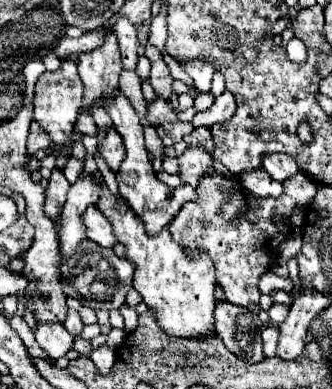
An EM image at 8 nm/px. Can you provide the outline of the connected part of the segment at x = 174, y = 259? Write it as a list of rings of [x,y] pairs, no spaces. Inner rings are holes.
[[[103,185],[103,195],[97,203],[99,211],[113,223],[113,235],[117,239],[117,243],[125,245],[127,253],[125,259],[129,259],[135,265],[135,291],[139,291],[139,295],[143,297],[143,303],[155,311],[155,321],[157,325],[169,335],[169,337],[207,337],[211,331],[215,331],[215,307],[221,299],[215,297],[215,271],[213,271],[213,261],[209,259],[209,255],[197,255],[197,259],[189,259],[185,255],[185,251],[171,239],[171,233],[167,231],[167,227],[161,231],[161,235],[157,237],[149,237],[143,229],[141,219],[137,219],[137,215],[133,213],[133,209],[125,203],[125,201],[117,201],[113,197],[113,193],[107,189],[107,185]]]

